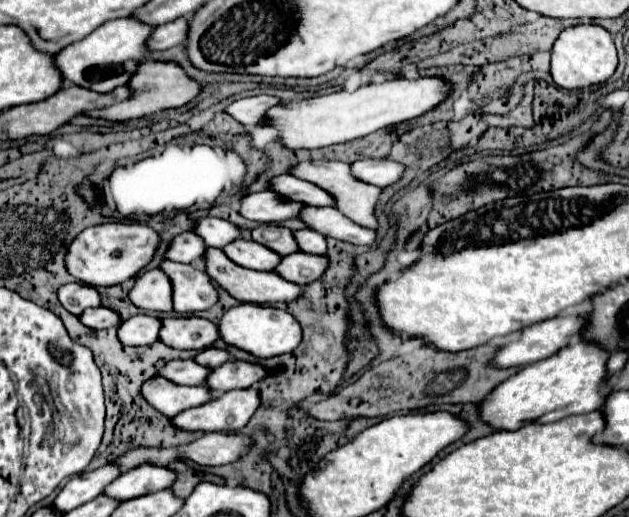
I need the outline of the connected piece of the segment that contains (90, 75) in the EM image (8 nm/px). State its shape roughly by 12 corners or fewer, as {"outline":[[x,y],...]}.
{"outline":[[109,20],[55,58],[95,92],[125,86],[151,54],[155,28]]}

